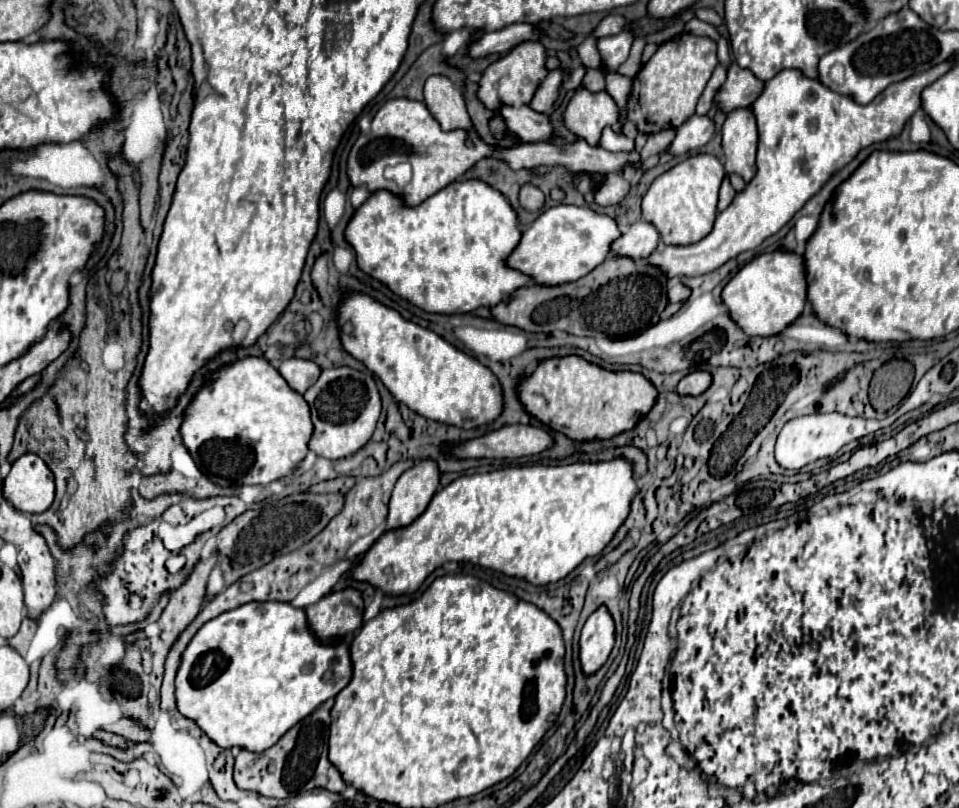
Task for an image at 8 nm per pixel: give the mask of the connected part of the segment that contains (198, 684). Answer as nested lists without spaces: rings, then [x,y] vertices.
[[[250,602],[244,606],[238,606],[234,610],[228,610],[224,614],[220,614],[218,618],[212,618],[210,622],[206,622],[190,640],[190,644],[186,646],[182,660],[180,660],[180,668],[176,672],[176,706],[180,710],[182,716],[194,720],[206,734],[208,738],[218,744],[220,748],[244,748],[250,752],[262,752],[270,746],[274,746],[280,736],[284,736],[294,724],[298,724],[302,718],[306,718],[308,714],[312,714],[322,702],[326,702],[328,698],[334,698],[348,682],[352,676],[352,662],[350,662],[350,652],[348,652],[348,644],[340,642],[340,644],[332,644],[326,646],[322,642],[318,642],[318,638],[312,634],[308,622],[306,622],[306,614],[302,608],[296,608],[288,602]]]

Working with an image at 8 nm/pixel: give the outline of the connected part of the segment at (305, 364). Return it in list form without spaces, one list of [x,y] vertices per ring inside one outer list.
[[[288,358],[288,360],[282,360],[282,364],[278,366],[278,372],[294,392],[304,394],[318,380],[320,366],[310,360]]]

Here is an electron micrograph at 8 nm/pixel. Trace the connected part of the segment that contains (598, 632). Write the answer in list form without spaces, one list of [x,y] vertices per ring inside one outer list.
[[[602,606],[586,620],[582,628],[580,666],[584,676],[592,676],[608,660],[612,646],[614,646],[614,620]]]

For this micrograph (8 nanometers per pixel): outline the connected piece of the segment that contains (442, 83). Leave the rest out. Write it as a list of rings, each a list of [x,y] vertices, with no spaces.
[[[430,76],[424,86],[424,104],[430,114],[440,122],[442,130],[472,132],[474,124],[466,112],[462,92],[446,76]]]

